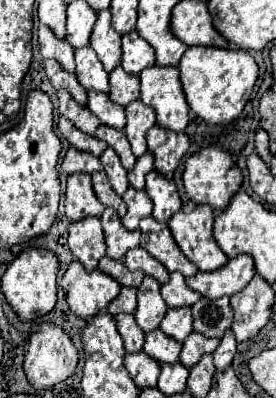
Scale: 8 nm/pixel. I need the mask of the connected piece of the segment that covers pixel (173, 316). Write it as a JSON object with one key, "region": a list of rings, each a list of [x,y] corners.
{"region":[[[171,308],[167,310],[161,326],[159,326],[169,338],[175,338],[177,342],[185,342],[185,338],[193,332],[193,316],[191,308]]]}

